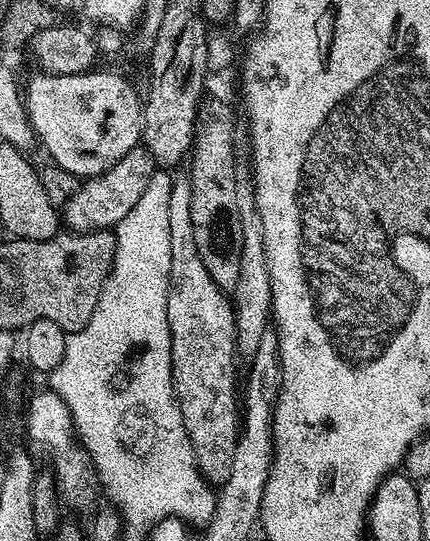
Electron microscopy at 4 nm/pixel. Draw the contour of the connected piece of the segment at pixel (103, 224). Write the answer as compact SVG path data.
M140 145L134 147L117 165L113 165L108 171L100 175L90 176L86 181L80 182L77 193L62 208L61 219L67 223L72 232L82 233L84 231L106 231L114 229L118 223L141 201L145 189L149 189L149 181L155 176L157 164L152 155L147 152L146 147Z

